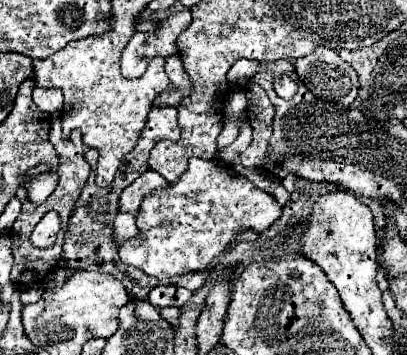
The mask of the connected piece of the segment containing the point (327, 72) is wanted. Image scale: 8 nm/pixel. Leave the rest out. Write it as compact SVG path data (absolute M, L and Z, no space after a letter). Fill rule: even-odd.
M316 48L312 54L298 58L298 78L312 90L320 94L326 102L340 102L340 106L350 106L358 94L358 74L344 62L332 48Z

